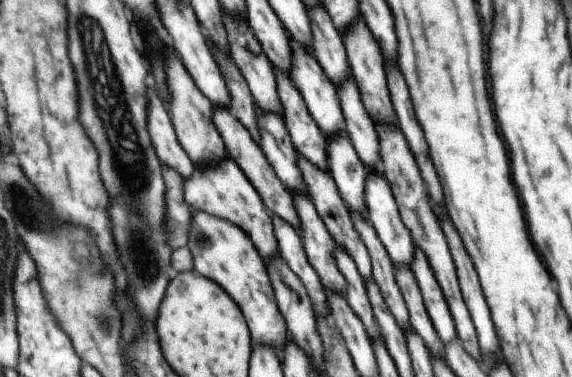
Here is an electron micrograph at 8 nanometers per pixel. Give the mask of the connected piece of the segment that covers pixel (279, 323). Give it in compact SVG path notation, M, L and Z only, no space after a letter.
M192 211L192 214L186 247L192 254L193 270L205 278L212 279L228 294L233 294L233 302L237 302L236 305L245 310L245 318L249 318L253 342L273 347L280 352L287 340L287 326L276 305L275 289L269 278L267 266L255 250L251 239L240 227L208 212Z

